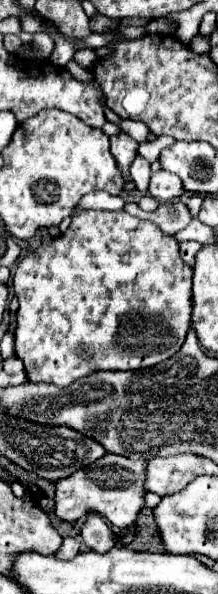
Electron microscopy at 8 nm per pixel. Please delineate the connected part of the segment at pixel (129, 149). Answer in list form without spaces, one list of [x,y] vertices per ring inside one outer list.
[[[119,134],[119,136],[113,136],[113,156],[117,160],[117,166],[121,168],[125,180],[127,180],[127,190],[135,188],[133,180],[129,178],[129,164],[133,160],[133,156],[137,154],[137,142],[129,136],[129,134]]]

